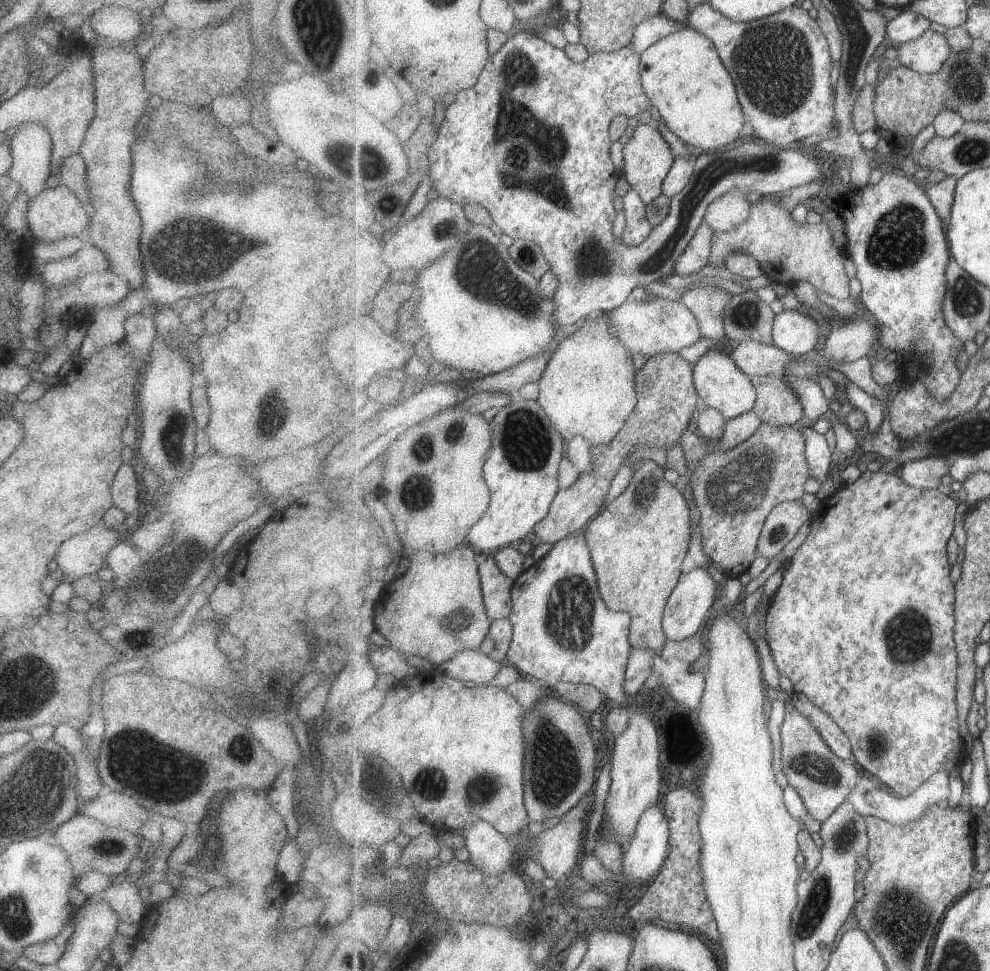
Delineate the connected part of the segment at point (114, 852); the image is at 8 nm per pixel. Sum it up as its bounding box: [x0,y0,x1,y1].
[53,814,144,909]

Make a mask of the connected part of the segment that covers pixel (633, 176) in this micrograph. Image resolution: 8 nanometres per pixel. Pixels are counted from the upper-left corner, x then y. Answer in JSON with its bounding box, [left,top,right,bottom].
[623,122,675,206]

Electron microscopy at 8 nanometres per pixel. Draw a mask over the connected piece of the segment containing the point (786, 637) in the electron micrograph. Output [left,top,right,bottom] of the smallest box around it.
[766,471,963,797]

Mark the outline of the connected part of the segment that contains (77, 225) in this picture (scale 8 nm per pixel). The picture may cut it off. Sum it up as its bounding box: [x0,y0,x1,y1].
[27,183,89,241]

